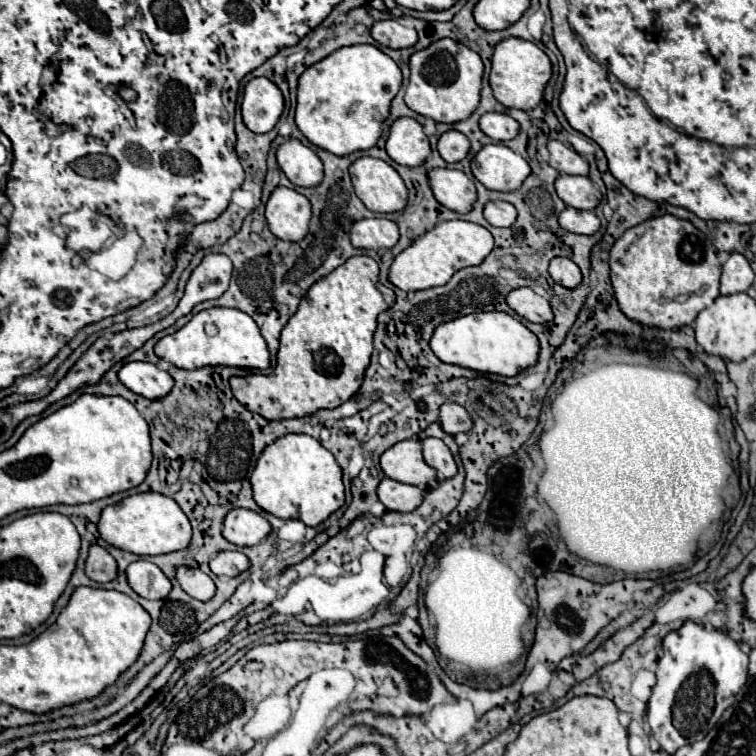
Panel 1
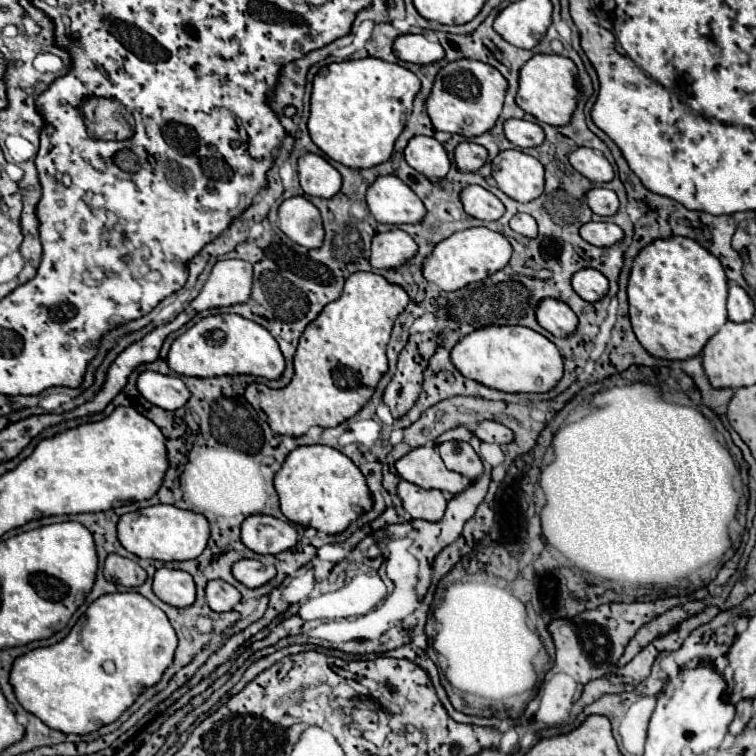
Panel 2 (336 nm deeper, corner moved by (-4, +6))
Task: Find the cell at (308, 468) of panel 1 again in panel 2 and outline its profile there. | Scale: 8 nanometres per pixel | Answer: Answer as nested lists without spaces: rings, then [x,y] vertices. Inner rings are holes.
[[[299,446],[295,448],[281,470],[275,474],[275,490],[281,500],[281,512],[289,522],[301,524],[301,526],[311,526],[323,534],[341,534],[347,530],[351,522],[355,522],[361,514],[369,512],[373,508],[373,498],[371,490],[367,488],[367,480],[363,472],[339,450],[331,446]]]

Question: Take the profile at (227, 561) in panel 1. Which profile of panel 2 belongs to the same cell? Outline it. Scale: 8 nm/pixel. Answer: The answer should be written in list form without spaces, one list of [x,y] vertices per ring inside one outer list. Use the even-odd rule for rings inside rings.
[[[239,560],[233,564],[233,576],[247,588],[259,588],[275,578],[275,566],[259,560]]]

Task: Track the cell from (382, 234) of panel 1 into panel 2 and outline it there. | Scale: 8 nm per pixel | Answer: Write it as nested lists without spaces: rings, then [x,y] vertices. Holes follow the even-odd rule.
[[[389,230],[377,234],[371,246],[371,266],[377,270],[399,268],[417,254],[415,240],[403,230]]]

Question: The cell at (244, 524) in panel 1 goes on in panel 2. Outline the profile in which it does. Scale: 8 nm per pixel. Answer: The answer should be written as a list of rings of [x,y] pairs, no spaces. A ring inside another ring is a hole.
[[[255,514],[243,522],[241,540],[257,554],[279,554],[297,544],[297,532],[289,522]]]

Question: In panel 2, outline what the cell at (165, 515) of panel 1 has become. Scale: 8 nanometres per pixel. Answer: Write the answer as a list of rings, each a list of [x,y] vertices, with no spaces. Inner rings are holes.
[[[157,504],[129,512],[119,520],[119,542],[123,542],[123,546],[139,558],[153,558],[163,562],[193,560],[205,550],[207,540],[209,540],[209,522],[203,514],[181,510],[167,504]]]

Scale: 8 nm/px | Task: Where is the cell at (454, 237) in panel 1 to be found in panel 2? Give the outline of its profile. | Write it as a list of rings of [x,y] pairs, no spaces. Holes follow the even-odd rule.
[[[469,228],[455,232],[453,236],[445,238],[435,246],[431,256],[423,264],[423,276],[437,284],[441,290],[459,290],[471,282],[479,282],[495,272],[499,272],[503,266],[507,266],[511,258],[511,244],[505,236],[499,232],[487,230],[487,228]]]

